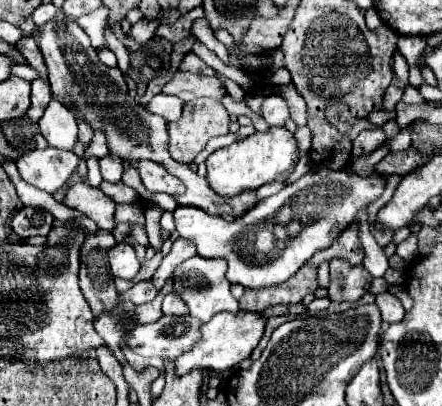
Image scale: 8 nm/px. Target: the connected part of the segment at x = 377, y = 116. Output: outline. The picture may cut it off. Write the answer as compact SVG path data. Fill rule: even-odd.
M381 110L372 111L367 117L367 119L376 126L383 126L388 120L395 119L395 118L396 118L395 111L385 112Z

